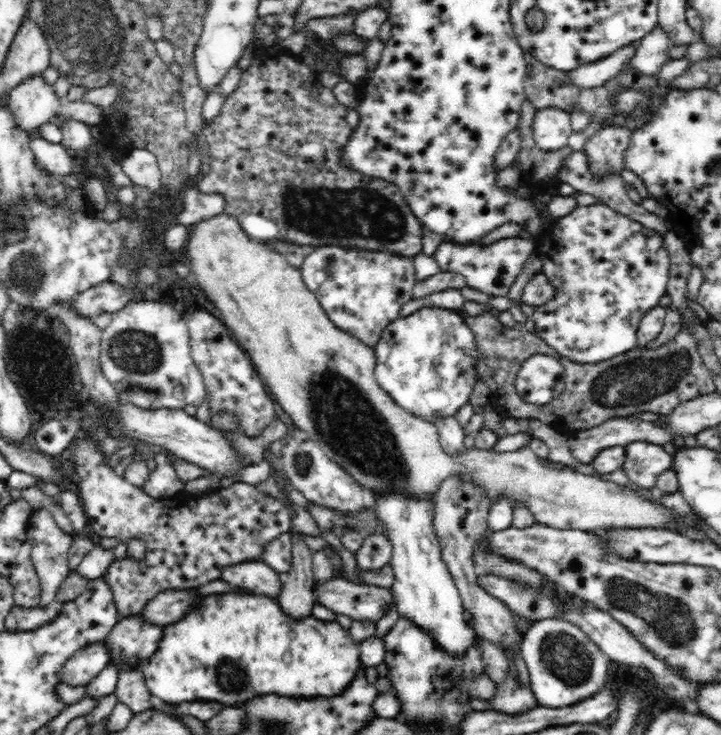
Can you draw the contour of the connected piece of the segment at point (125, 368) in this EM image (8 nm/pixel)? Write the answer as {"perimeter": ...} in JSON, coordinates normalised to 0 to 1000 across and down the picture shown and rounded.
{"perimeter":[[[180,410],[166,422],[154,426],[154,439],[143,448],[140,457],[139,497],[143,514],[158,525],[165,543],[202,559],[222,555],[250,556],[258,550],[268,550],[275,555],[286,539],[283,513],[268,490],[264,450],[257,430],[236,416],[236,412]]]}

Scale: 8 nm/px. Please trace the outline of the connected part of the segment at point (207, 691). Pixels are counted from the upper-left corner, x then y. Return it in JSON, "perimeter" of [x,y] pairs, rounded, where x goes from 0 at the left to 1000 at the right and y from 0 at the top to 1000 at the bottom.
{"perimeter":[[[312,805],[308,808],[297,808],[282,811],[279,822],[275,822],[261,837],[252,842],[227,852],[227,863],[216,886],[214,886],[202,899],[196,903],[201,929],[208,937],[214,950],[223,951],[227,956],[239,961],[254,962],[259,956],[272,954],[298,954],[311,958],[333,958],[341,955],[352,947],[369,947],[369,944],[386,944],[386,947],[408,947],[408,950],[427,950],[436,952],[441,947],[455,947],[455,950],[469,948],[485,935],[485,928],[494,922],[497,912],[499,912],[501,901],[498,897],[499,883],[497,875],[485,865],[483,857],[479,857],[466,844],[442,844],[430,837],[405,844],[402,837],[391,833],[391,826],[383,822],[383,815],[366,810],[355,810],[347,805]]]}

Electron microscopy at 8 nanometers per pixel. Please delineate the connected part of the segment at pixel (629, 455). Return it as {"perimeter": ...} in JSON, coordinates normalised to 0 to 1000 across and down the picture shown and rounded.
{"perimeter":[[[879,600],[867,607],[865,645],[888,663],[906,667],[914,645],[931,639],[933,626],[918,607],[896,600]]]}

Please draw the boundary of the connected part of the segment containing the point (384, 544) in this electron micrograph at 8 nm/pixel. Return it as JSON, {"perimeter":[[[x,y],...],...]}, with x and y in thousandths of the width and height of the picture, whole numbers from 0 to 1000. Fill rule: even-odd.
{"perimeter":[[[513,725],[492,751],[494,770],[505,777],[527,776],[542,763],[545,743],[533,725]]]}

